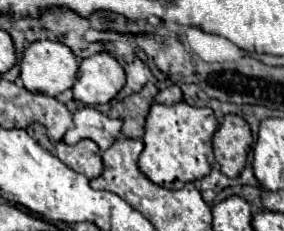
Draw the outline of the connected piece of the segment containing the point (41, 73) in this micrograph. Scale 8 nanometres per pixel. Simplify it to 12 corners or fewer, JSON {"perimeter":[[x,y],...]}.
{"perimeter":[[50,39],[30,43],[24,87],[52,97],[76,81],[78,59]]}

